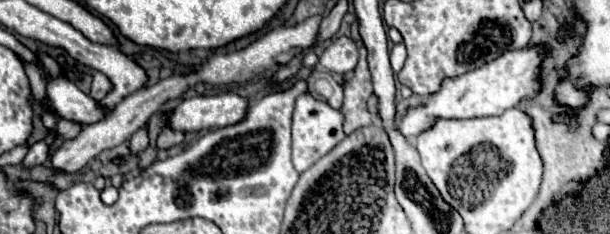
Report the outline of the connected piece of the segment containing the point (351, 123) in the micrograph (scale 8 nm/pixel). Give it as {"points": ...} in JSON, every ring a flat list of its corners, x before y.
{"points":[[360,47,360,59,358,65,344,85,344,105,342,105,342,115,344,115,344,133,350,135,356,129,370,125,370,113,366,109,366,101,372,95,372,81,370,81,370,71,366,63,366,47]]}

